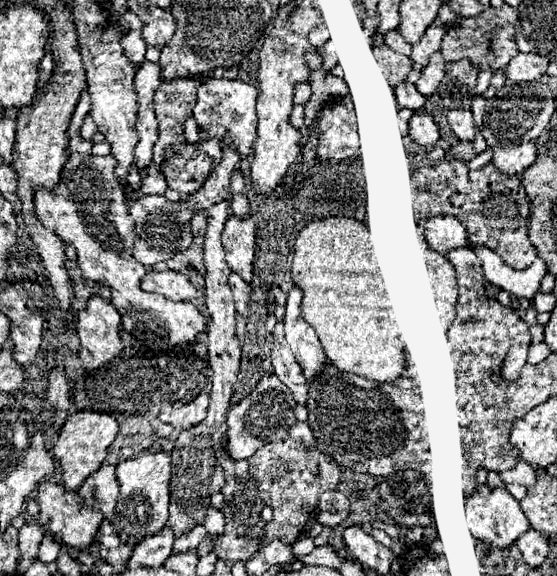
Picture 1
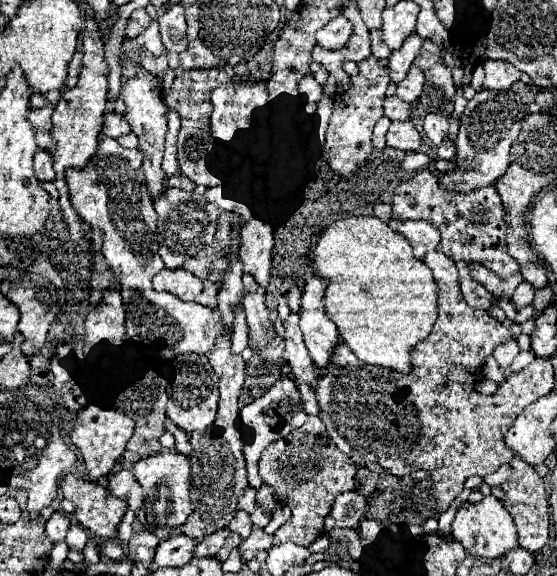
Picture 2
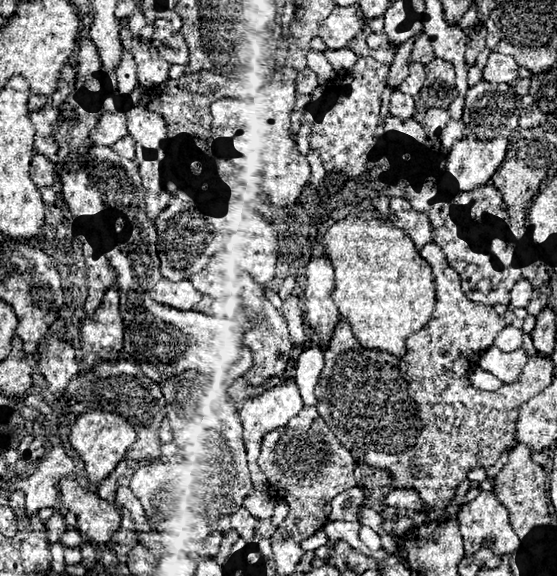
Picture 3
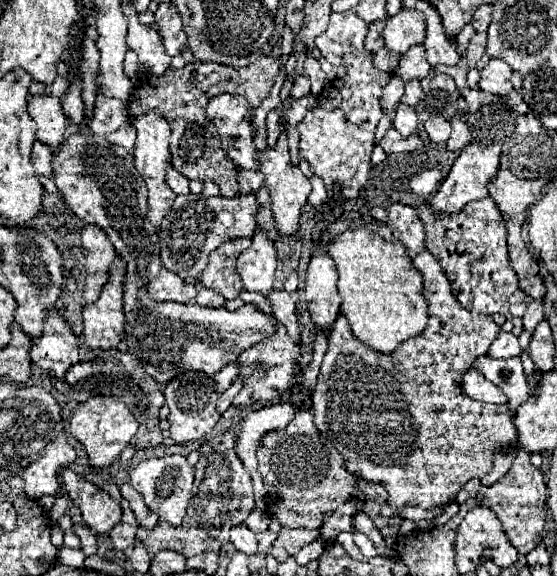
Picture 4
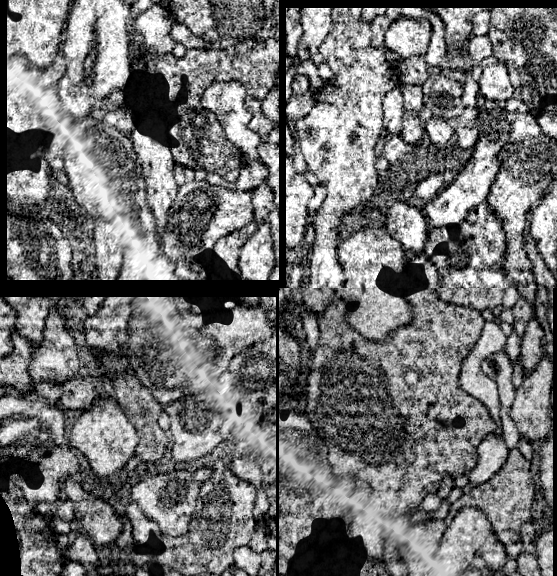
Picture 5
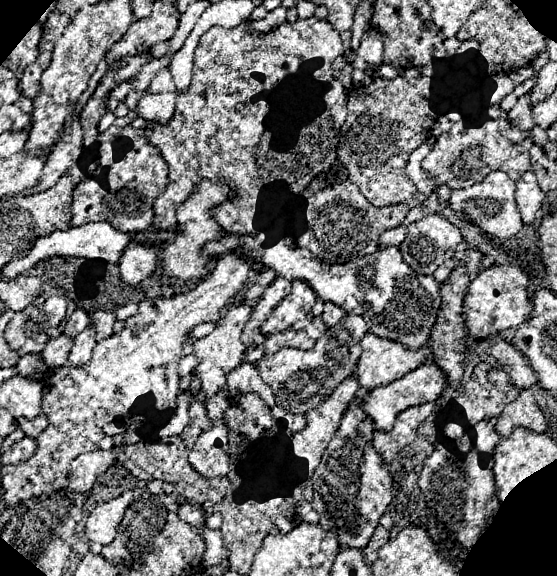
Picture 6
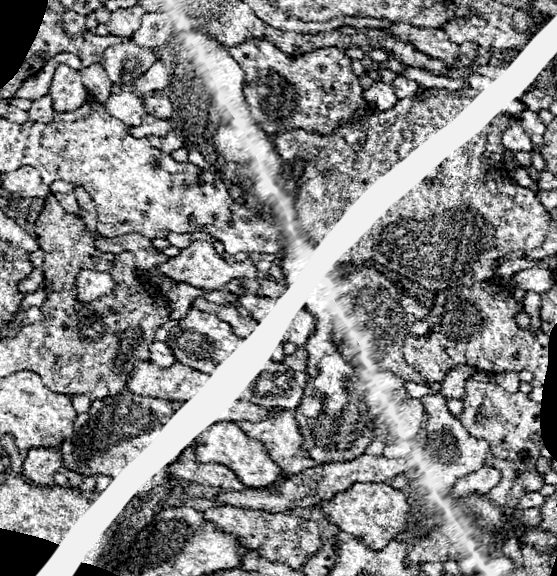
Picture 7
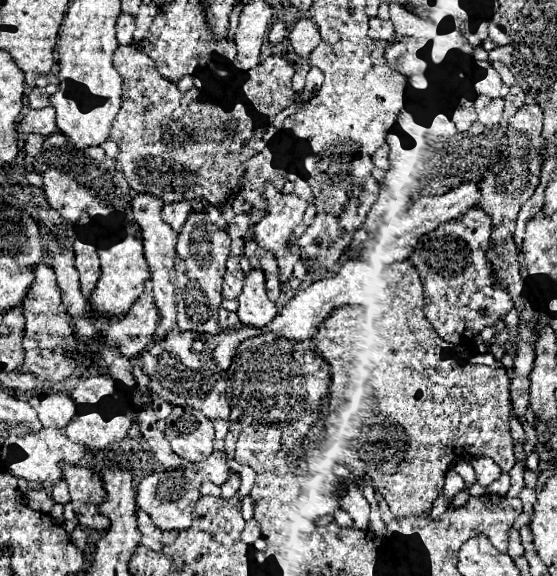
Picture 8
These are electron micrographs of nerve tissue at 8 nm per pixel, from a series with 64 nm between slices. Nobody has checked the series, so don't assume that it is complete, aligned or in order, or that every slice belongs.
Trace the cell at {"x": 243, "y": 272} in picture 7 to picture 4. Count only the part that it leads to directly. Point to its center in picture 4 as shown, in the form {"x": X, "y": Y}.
{"x": 289, "y": 188}

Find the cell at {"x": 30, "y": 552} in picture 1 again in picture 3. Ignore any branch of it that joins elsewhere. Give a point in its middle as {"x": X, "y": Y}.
{"x": 56, "y": 525}

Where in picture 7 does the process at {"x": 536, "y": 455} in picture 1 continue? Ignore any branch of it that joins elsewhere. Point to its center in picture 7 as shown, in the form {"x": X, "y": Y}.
{"x": 433, "y": 43}

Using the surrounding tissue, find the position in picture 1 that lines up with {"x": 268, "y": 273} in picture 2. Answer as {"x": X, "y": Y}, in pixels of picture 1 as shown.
{"x": 254, "y": 276}

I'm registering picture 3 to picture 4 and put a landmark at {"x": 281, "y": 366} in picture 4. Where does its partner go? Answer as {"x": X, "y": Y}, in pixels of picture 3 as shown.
{"x": 282, "y": 358}

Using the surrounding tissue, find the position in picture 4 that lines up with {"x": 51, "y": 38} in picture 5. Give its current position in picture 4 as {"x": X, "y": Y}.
{"x": 50, "y": 52}

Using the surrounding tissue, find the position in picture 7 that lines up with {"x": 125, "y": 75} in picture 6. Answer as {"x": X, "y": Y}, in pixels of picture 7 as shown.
{"x": 398, "y": 46}

